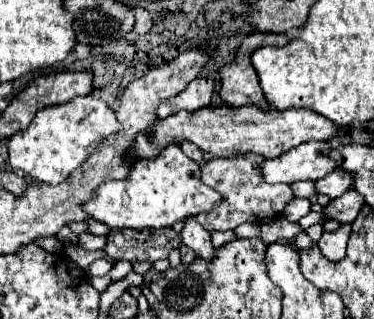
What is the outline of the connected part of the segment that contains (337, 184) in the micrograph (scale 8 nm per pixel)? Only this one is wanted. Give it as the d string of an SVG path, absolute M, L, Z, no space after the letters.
M339 168L339 170L335 170L335 174L329 174L327 178L321 178L317 182L317 192L325 194L329 198L339 198L347 190L353 188L351 186L353 182L355 182L355 176L351 172L347 172L347 170L343 170L343 168Z

